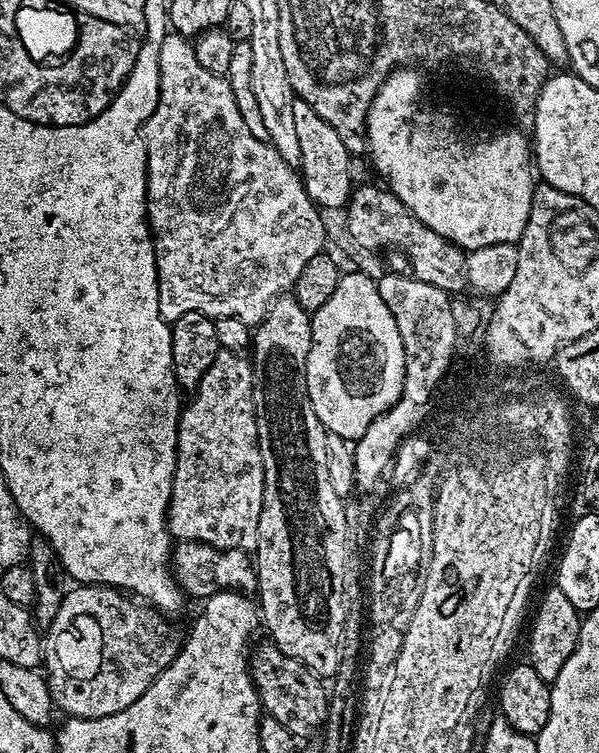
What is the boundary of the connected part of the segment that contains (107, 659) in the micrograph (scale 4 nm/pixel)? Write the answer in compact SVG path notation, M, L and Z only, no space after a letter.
M82 584L73 587L71 590L65 591L64 601L58 610L58 614L54 618L52 624L46 628L46 668L48 664L48 688L52 691L52 700L65 713L65 717L71 718L106 718L110 714L118 714L122 710L126 710L126 706L134 706L134 702L138 702L138 698L142 698L142 694L146 694L146 690L152 685L152 681L158 675L158 663L156 664L156 652L158 652L158 642L140 642L142 638L134 636L126 636L124 632L124 608L121 605L123 593L118 588L111 588L109 584Z

